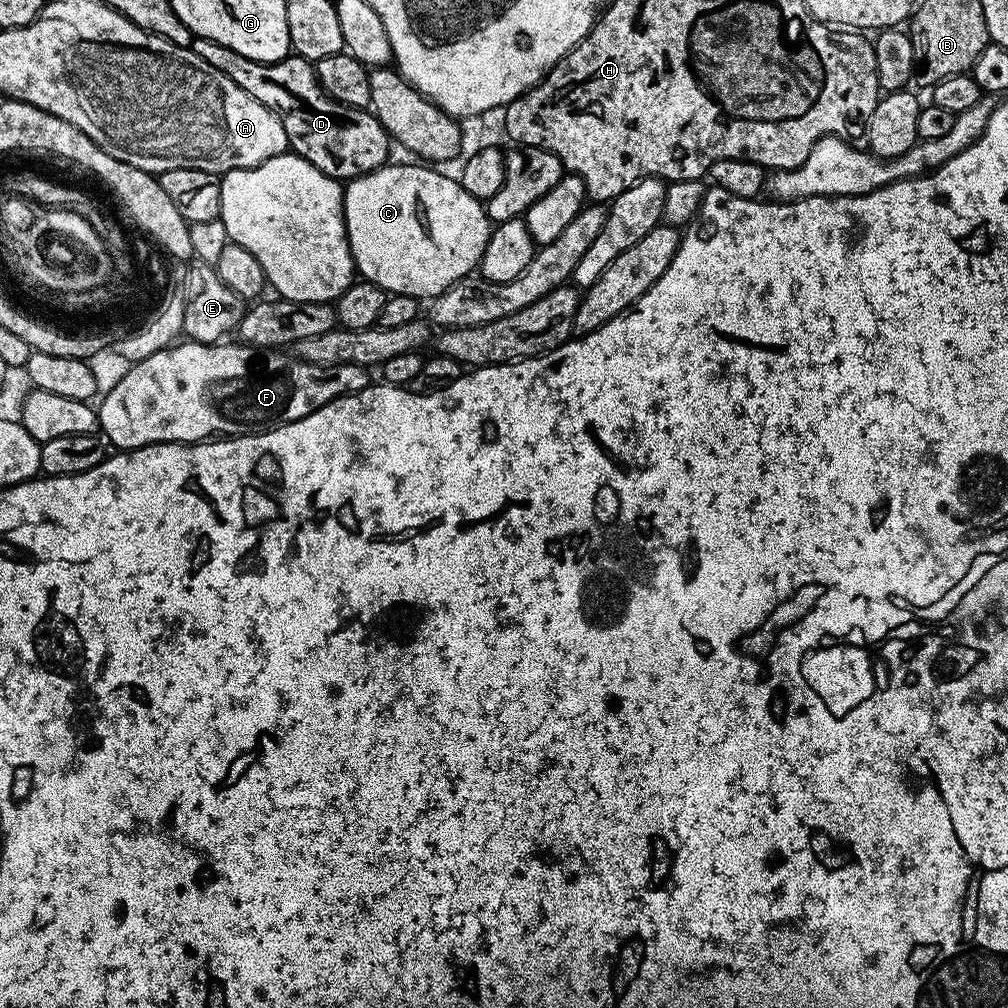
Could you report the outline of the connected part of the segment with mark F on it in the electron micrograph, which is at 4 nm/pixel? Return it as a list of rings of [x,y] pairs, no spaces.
[[[177,342],[171,348],[163,348],[158,354],[150,354],[150,358],[135,361],[129,367],[132,369],[98,404],[98,428],[103,439],[111,447],[113,444],[113,449],[127,450],[147,444],[195,444],[209,438],[251,436],[257,432],[267,432],[278,424],[306,418],[306,414],[326,406],[337,396],[361,392],[370,384],[369,369],[357,364],[314,366],[296,359],[292,354],[283,356],[285,353],[280,350],[268,350],[261,354],[243,342],[228,343]]]

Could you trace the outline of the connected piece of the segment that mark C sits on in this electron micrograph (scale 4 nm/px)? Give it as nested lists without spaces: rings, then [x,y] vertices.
[[[389,162],[384,165],[383,168],[376,168],[372,172],[367,172],[364,176],[357,176],[354,180],[347,181],[346,187],[344,188],[344,221],[346,222],[346,234],[348,235],[348,245],[350,246],[350,254],[352,255],[352,260],[356,264],[356,272],[359,273],[363,279],[368,280],[371,284],[377,284],[379,288],[383,290],[383,292],[389,293],[394,296],[415,296],[417,298],[431,298],[433,296],[437,296],[438,294],[442,294],[450,287],[452,284],[457,284],[460,280],[464,279],[465,276],[471,276],[473,273],[477,271],[480,267],[480,259],[482,258],[482,254],[486,250],[486,242],[490,238],[490,234],[493,230],[493,223],[488,218],[488,214],[485,208],[485,205],[481,203],[481,201],[476,200],[470,194],[466,194],[466,190],[462,185],[460,185],[459,179],[453,178],[452,180],[448,176],[443,176],[443,171],[437,170],[432,166],[425,166],[420,162],[412,162],[416,164],[395,164],[395,162]]]

